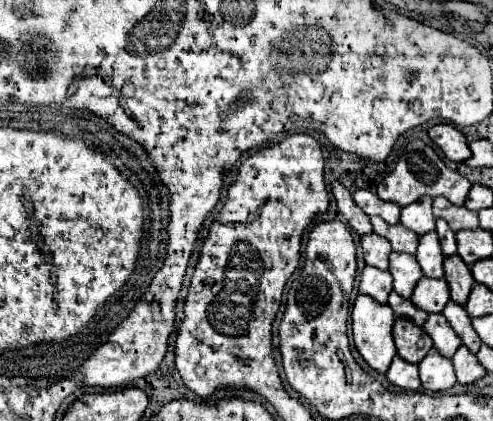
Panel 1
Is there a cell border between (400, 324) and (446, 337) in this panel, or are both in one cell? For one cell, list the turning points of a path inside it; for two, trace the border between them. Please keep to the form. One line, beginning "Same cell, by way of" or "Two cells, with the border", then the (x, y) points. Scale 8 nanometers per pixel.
Two cells, with the border (423, 326), (423, 329), (425, 329), (427, 335), (429, 335), (429, 337), (431, 337), (431, 339), (433, 340), (435, 349)

